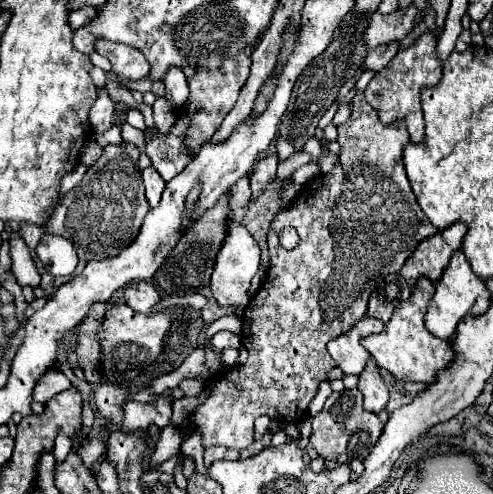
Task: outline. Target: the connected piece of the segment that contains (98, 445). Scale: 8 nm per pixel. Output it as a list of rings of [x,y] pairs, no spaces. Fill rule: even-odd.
[[[85,440],[85,444],[81,446],[81,450],[79,450],[79,454],[83,456],[83,464],[87,466],[87,468],[91,468],[93,466],[93,462],[97,462],[101,456],[103,456],[103,452],[105,452],[105,442],[103,440]]]

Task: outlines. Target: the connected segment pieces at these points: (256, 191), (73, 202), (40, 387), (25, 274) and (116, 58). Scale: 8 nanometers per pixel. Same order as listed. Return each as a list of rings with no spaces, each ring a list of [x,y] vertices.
[[[273,154],[273,156],[265,156],[265,158],[261,158],[257,164],[255,164],[255,168],[253,168],[253,172],[251,172],[251,190],[252,197],[254,199],[259,198],[265,190],[267,190],[267,186],[269,186],[269,182],[275,178],[275,170],[277,170],[277,156]]]
[[[133,144],[107,146],[101,158],[97,160],[99,164],[87,170],[83,180],[65,196],[63,204],[55,210],[53,218],[45,226],[45,232],[63,236],[75,244],[75,250],[79,254],[79,266],[75,274],[83,270],[85,264],[91,260],[105,260],[109,256],[119,254],[139,234],[141,222],[149,212],[149,204],[145,200],[145,190],[137,160],[139,160],[139,148]]]
[[[51,366],[51,370],[47,370],[47,372],[41,376],[39,384],[35,384],[33,398],[35,398],[37,402],[47,402],[47,400],[51,400],[55,394],[59,394],[61,390],[65,390],[65,388],[69,388],[69,386],[71,386],[69,378],[67,378],[63,372],[59,372],[55,366]]]
[[[9,230],[9,246],[11,246],[11,258],[13,258],[13,274],[21,286],[39,286],[41,276],[37,272],[37,266],[29,254],[29,248],[25,246],[23,238],[19,238],[15,232]]]
[[[97,40],[95,50],[111,60],[113,72],[119,76],[119,82],[125,80],[143,80],[149,72],[149,64],[137,48],[129,48],[127,44],[115,44],[109,40]]]

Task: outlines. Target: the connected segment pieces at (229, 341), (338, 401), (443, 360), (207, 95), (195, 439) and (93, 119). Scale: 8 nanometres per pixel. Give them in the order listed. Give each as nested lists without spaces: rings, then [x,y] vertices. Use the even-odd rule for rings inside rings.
[[[222,330],[211,338],[211,344],[219,354],[220,371],[227,369],[221,360],[221,352],[228,347],[240,349],[242,347],[241,336],[231,331]]]
[[[357,388],[333,392],[323,410],[313,418],[313,432],[311,432],[311,446],[317,454],[325,456],[327,460],[337,460],[339,456],[347,454],[349,458],[367,458],[369,450],[375,446],[383,432],[383,424],[377,414],[363,410],[363,398]]]
[[[421,278],[415,286],[413,296],[393,312],[391,320],[385,324],[385,330],[381,334],[373,334],[361,340],[361,344],[373,356],[377,366],[391,372],[397,380],[431,384],[437,372],[447,368],[447,364],[451,362],[451,356],[455,356],[451,352],[449,340],[437,338],[425,328],[425,310],[429,306],[429,300],[433,298],[433,292],[435,292],[433,282],[427,278]]]
[[[247,46],[243,52],[239,52],[235,58],[225,60],[225,64],[219,70],[197,70],[197,76],[189,78],[189,100],[181,108],[181,112],[187,112],[191,116],[191,126],[187,132],[187,146],[191,148],[189,152],[197,154],[201,144],[209,142],[223,118],[231,112],[231,108],[237,102],[239,90],[243,88],[247,76],[249,76],[249,64],[251,64],[251,52],[253,46]]]
[[[192,432],[192,434],[183,441],[181,451],[184,456],[190,456],[195,460],[197,472],[207,474],[208,470],[203,461],[204,447],[199,432]]]
[[[105,88],[97,90],[97,102],[93,104],[93,108],[89,112],[89,124],[95,134],[103,134],[113,126],[113,122],[115,122],[113,110],[115,110],[115,104],[109,100],[107,90]]]

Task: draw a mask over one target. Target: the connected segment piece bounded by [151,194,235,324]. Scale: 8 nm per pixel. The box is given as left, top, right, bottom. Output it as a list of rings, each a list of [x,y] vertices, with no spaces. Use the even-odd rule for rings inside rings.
[[[227,194],[221,196],[221,200],[207,210],[185,234],[183,238],[177,242],[177,246],[169,252],[169,256],[165,258],[163,266],[159,268],[159,272],[155,272],[155,276],[151,278],[153,286],[163,292],[163,294],[175,294],[175,296],[185,296],[185,294],[193,294],[193,292],[201,292],[203,296],[209,298],[209,304],[206,304],[201,310],[201,317],[206,324],[221,318],[225,315],[235,315],[233,307],[220,307],[216,300],[211,296],[211,288],[209,288],[209,278],[213,272],[213,264],[215,264],[215,256],[219,252],[219,246],[225,238],[225,224],[223,220],[227,218]]]

